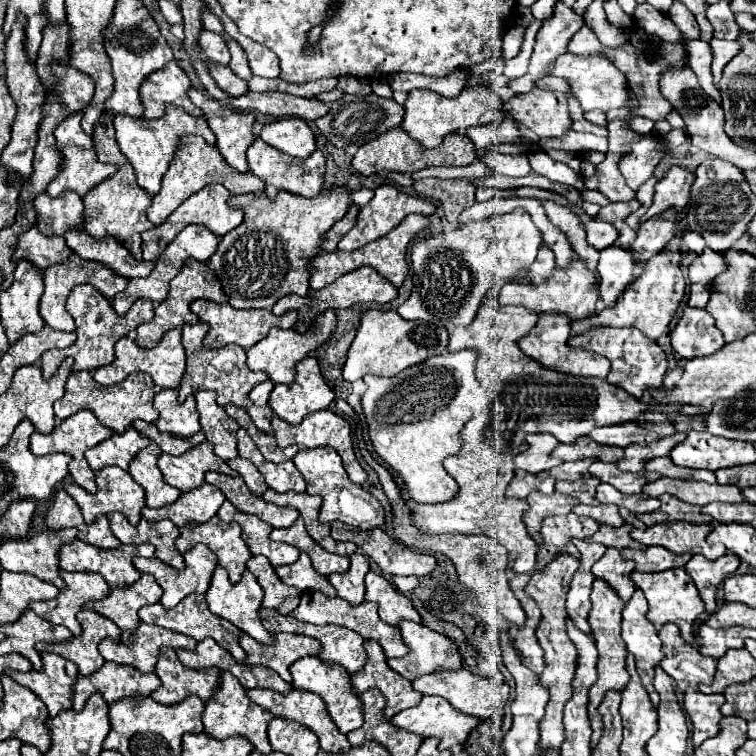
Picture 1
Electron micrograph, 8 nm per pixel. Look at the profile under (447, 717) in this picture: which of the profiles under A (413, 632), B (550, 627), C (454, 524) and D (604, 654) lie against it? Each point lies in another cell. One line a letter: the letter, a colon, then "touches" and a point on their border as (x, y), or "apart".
A: apart
B: apart
C: apart
D: apart

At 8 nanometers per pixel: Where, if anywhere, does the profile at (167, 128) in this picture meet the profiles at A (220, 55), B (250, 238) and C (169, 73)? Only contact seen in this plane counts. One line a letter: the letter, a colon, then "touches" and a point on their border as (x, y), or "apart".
A: apart
B: apart
C: touches (175, 106)

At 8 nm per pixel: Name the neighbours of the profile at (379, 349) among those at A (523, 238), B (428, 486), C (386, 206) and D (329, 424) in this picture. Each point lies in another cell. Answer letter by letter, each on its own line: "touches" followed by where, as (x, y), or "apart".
A: touches (421, 321)
B: touches (403, 370)
C: apart
D: apart

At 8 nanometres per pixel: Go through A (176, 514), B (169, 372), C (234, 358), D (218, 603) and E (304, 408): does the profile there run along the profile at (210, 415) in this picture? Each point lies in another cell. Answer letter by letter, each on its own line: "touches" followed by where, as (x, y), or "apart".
A: apart
B: apart
C: touches (215, 394)
D: apart
E: apart

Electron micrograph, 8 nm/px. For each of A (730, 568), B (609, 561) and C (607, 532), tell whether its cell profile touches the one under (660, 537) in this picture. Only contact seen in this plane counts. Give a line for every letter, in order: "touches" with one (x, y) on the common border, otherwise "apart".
A: touches (708, 558)
B: apart
C: touches (635, 539)

